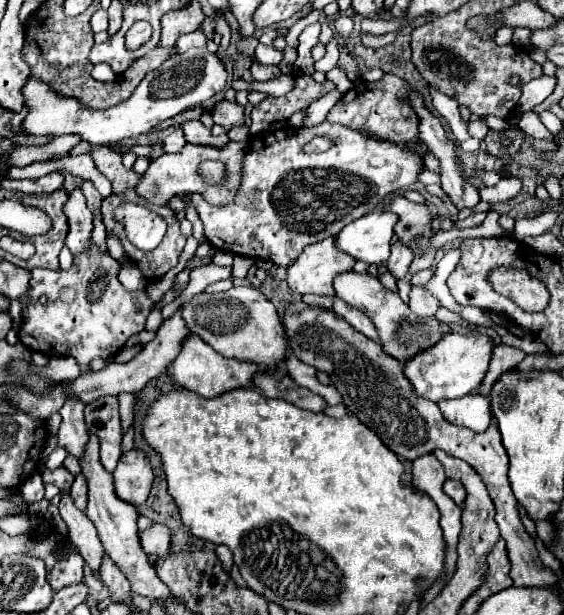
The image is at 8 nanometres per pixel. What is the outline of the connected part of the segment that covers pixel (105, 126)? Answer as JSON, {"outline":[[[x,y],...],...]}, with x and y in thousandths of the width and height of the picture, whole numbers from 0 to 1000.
{"outline":[[[344,76],[323,89],[316,86],[305,89],[280,112],[259,119],[259,125],[245,135],[234,158],[227,158],[223,164],[213,164],[209,171],[188,180],[160,180],[145,174],[135,161],[106,158],[82,135],[53,125],[50,135],[43,138],[43,161],[46,161],[43,167],[50,174],[50,190],[43,193],[39,207],[43,213],[57,220],[135,216],[145,223],[145,229],[160,229],[170,236],[191,236],[199,229],[209,233],[216,226],[259,220],[273,207],[280,207],[287,197],[330,177],[358,171],[362,164],[390,151],[397,138],[401,138],[401,109],[394,96],[383,86],[372,86],[365,76]]]}

